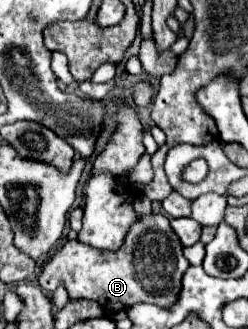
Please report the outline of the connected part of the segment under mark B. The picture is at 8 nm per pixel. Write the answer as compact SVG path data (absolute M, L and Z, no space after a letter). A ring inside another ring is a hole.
M146 215L134 221L126 241L118 251L94 249L82 241L66 241L66 245L46 263L40 275L40 287L54 291L60 283L66 285L68 295L74 299L86 297L104 307L104 313L116 313L136 303L154 303L168 307L176 301L180 281L188 261L182 255L182 243L172 231L164 215Z

